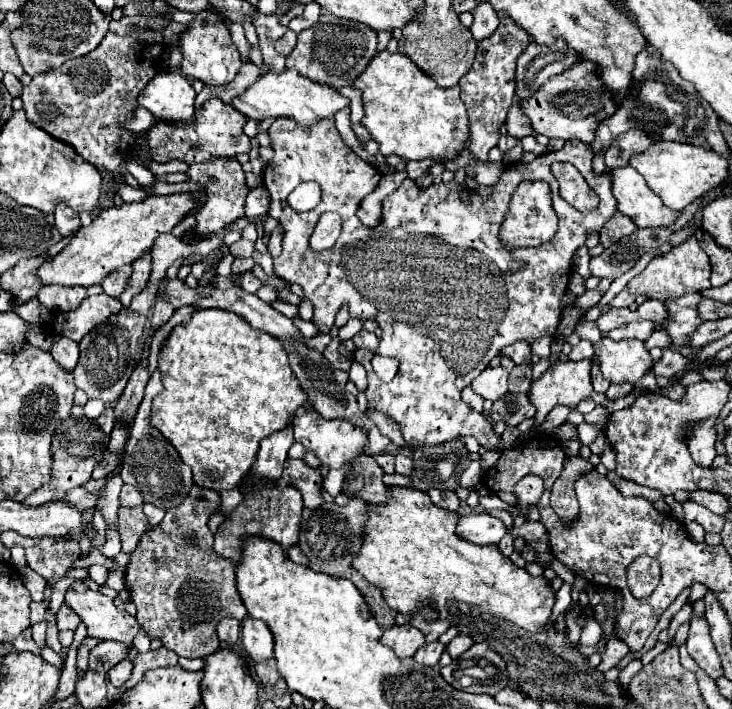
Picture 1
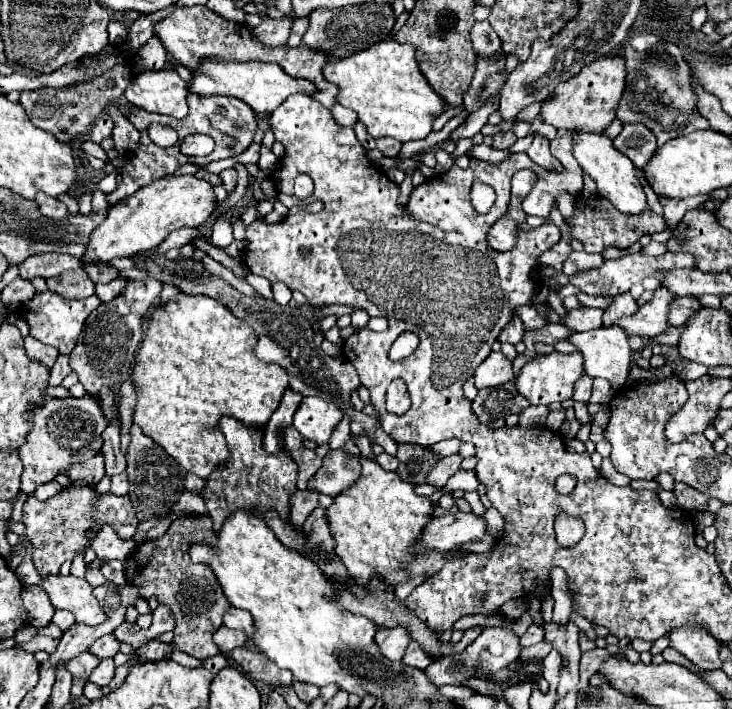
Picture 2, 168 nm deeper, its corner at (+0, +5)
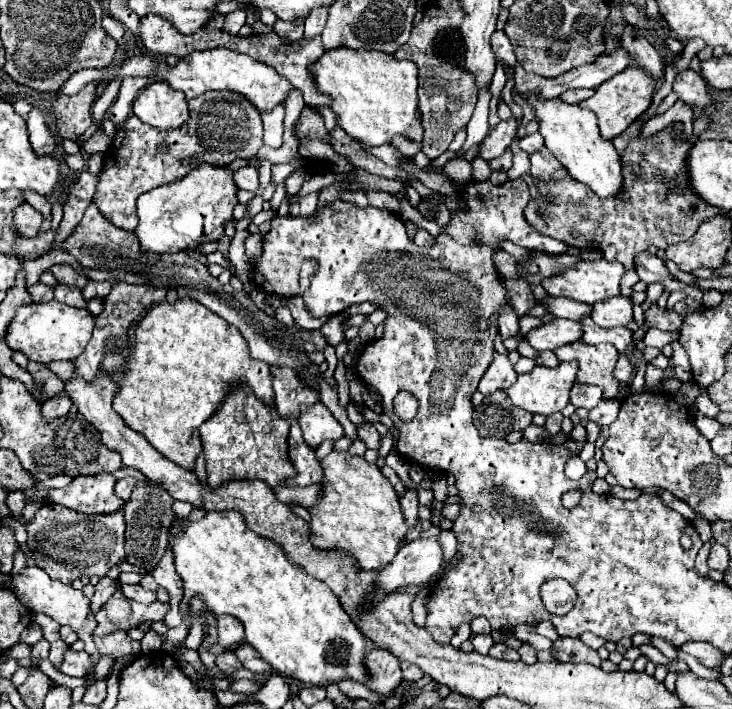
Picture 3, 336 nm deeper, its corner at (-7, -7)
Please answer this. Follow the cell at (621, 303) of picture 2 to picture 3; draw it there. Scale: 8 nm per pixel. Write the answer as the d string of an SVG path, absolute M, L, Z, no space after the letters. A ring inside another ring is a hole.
M616 296L602 304L594 304L592 320L602 328L626 326L634 318L634 302L628 296Z

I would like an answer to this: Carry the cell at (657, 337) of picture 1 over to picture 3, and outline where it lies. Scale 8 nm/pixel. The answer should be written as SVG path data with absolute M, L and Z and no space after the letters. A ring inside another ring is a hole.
M622 354L620 360L618 360L618 364L616 364L616 380L630 382L630 380L632 380L632 374L634 374L634 366L632 366L632 362L628 360L626 354Z

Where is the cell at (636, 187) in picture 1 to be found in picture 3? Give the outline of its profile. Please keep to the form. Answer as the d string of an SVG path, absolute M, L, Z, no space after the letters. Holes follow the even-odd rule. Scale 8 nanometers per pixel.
M536 92L528 94L526 100L536 110L536 120L540 122L538 132L544 136L546 148L564 164L564 168L574 180L592 188L600 198L612 198L622 194L624 178L622 178L620 156L614 144L600 136L596 116L590 110L584 110L578 104L564 104L558 98L540 100Z

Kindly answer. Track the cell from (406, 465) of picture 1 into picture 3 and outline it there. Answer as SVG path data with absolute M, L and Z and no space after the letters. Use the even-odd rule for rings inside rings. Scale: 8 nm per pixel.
M366 422L362 428L358 428L358 436L364 440L364 444L368 446L368 448L374 448L374 450L380 450L380 444L382 444L382 436L378 434L378 430L370 424L370 422Z

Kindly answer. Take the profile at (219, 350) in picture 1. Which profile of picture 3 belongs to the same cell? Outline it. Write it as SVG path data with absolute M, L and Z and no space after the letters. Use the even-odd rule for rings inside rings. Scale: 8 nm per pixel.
M182 298L174 304L156 304L140 320L130 370L120 382L114 410L162 456L192 472L202 452L200 424L218 412L234 388L242 386L252 388L256 398L274 406L272 372L268 364L248 358L248 342L236 332L236 326L202 304Z

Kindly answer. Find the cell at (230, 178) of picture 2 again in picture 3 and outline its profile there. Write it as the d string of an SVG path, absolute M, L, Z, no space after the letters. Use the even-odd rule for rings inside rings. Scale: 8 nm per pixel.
M244 166L234 172L234 184L238 188L250 188L252 192L258 190L258 170L254 166Z

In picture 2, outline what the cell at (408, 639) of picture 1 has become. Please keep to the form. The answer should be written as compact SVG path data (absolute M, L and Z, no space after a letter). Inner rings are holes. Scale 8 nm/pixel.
M379 628L375 634L375 644L381 648L383 656L387 656L393 662L399 662L405 654L407 644L411 642L405 628Z

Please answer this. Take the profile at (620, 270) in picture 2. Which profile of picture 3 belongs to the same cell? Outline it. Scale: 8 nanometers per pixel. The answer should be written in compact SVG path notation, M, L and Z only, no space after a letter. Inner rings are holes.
M578 262L560 276L542 282L550 296L564 296L586 304L596 304L620 296L620 280L626 268L620 262Z

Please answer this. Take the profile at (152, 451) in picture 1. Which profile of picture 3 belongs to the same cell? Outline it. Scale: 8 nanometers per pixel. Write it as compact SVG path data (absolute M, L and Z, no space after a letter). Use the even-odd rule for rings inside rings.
M140 480L134 486L132 498L124 506L124 518L126 518L126 560L136 566L152 568L158 564L162 554L166 552L168 546L168 530L174 520L174 510L172 510L174 498L168 494L168 490L154 480Z

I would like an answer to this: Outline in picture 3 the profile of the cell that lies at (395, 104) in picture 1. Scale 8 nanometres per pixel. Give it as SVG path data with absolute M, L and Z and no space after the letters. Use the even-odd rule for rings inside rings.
M334 48L332 52L324 52L324 56L312 66L312 74L314 74L314 80L318 82L318 88L320 92L324 94L330 94L334 98L332 102L332 110L336 112L338 116L338 124L340 128L344 128L352 138L368 144L368 146L382 146L382 144L390 144L390 140L394 136L404 136L408 140L414 140L414 142L422 142L422 118L420 118L420 108L418 108L418 68L412 60L396 60L392 54L386 54L386 52L352 52L350 48Z

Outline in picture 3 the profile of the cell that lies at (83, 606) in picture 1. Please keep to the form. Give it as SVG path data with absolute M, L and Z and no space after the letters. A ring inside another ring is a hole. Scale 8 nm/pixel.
M28 566L24 570L24 576L16 576L16 580L12 580L12 586L10 588L16 592L16 596L20 598L20 602L24 606L28 606L32 612L42 612L42 614L54 618L58 624L68 624L70 628L74 628L74 632L78 634L78 638L85 644L84 650L92 658L93 665L90 667L90 672L87 677L93 678L94 664L97 664L100 660L100 654L92 640L92 632L94 632L94 628L98 624L96 624L94 612L90 610L90 600L82 594L82 590L74 590L68 584L62 584L58 580L52 580L38 566Z

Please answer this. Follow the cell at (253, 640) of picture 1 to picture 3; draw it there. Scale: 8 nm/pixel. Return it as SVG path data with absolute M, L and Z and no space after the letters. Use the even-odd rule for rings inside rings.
M218 616L218 644L230 648L244 640L244 626L234 616Z

